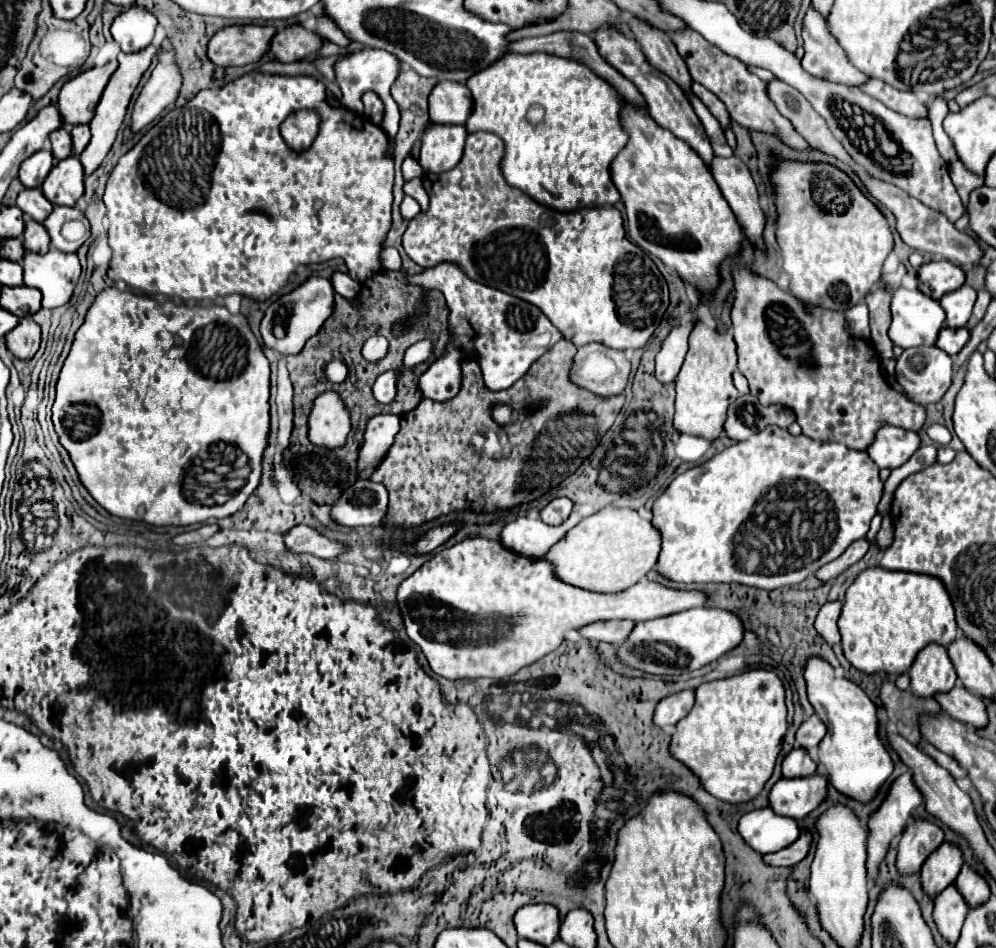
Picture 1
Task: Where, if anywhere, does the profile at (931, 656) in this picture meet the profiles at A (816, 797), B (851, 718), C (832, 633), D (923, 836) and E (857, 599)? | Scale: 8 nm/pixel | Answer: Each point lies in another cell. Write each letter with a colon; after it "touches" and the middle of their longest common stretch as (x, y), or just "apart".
A: apart
B: apart
C: apart
D: apart
E: touches (923, 648)

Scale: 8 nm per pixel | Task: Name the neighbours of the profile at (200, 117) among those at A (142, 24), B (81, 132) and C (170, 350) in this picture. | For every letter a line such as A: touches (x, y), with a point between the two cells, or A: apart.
A: apart
B: apart
C: touches (136, 292)

